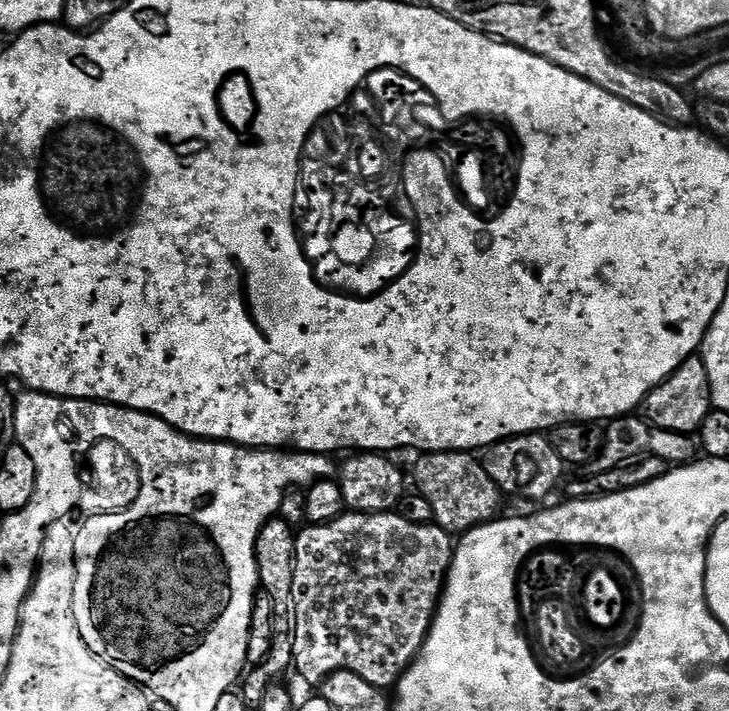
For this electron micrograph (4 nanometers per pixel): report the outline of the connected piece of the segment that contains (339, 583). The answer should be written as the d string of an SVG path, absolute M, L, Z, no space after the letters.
M341 511L325 524L308 524L295 533L296 554L293 558L293 602L295 612L295 663L299 666L300 676L308 684L319 686L334 671L353 671L377 689L388 690L395 685L398 677L415 660L428 636L428 627L436 615L436 606L440 602L440 594L444 590L444 582L448 578L448 567L452 564L454 540L434 522L431 524L415 524L400 516L399 511L390 512L354 512Z

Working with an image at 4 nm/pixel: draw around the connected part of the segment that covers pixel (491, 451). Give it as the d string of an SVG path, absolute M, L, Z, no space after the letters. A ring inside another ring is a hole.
M527 432L521 436L511 436L509 440L500 440L491 444L482 452L482 463L486 474L494 478L501 493L524 492L528 500L540 500L556 488L560 479L565 479L566 465L554 450L547 435L538 432Z

